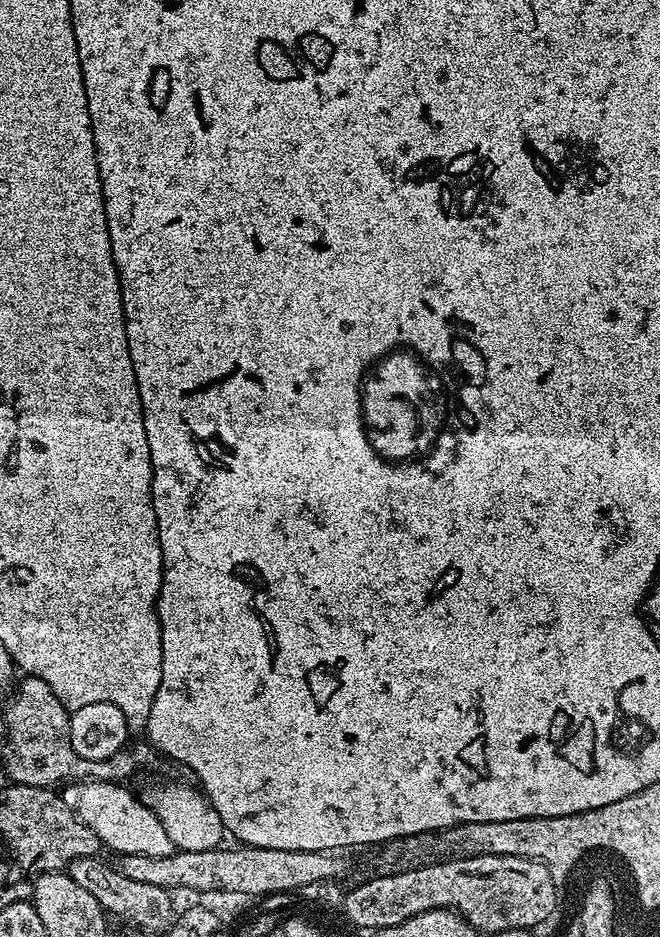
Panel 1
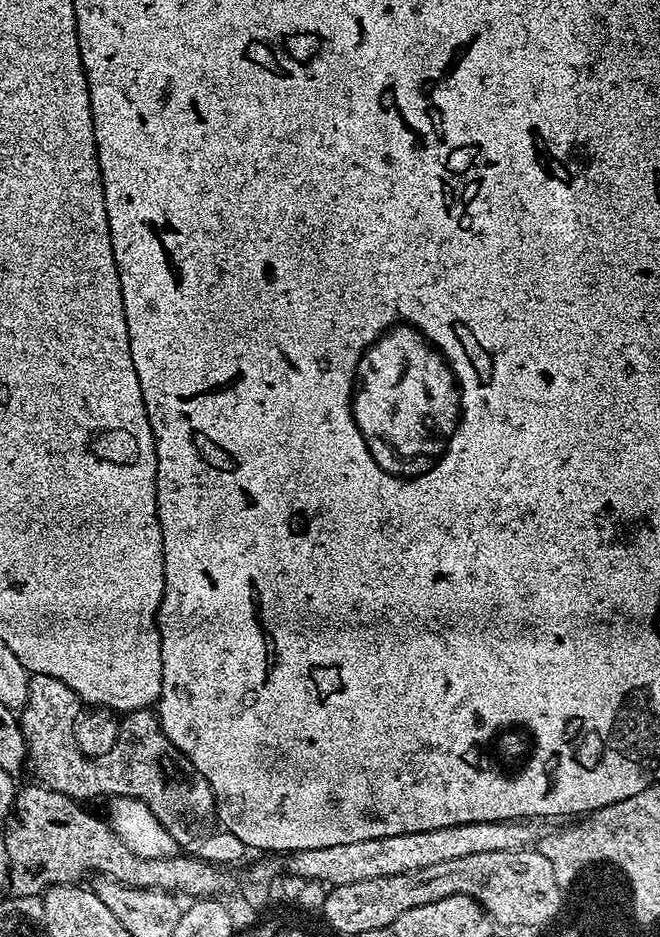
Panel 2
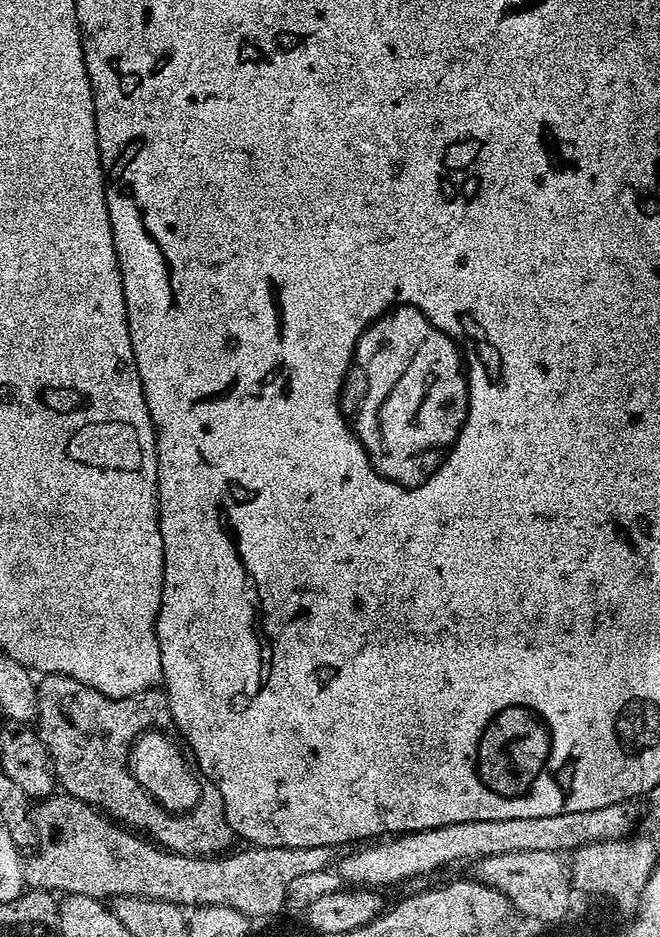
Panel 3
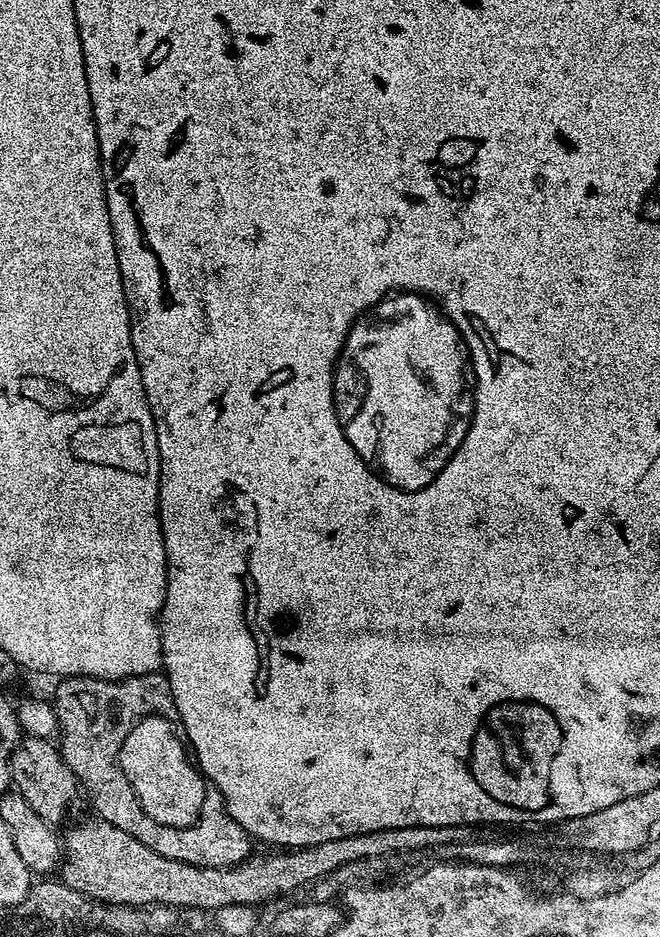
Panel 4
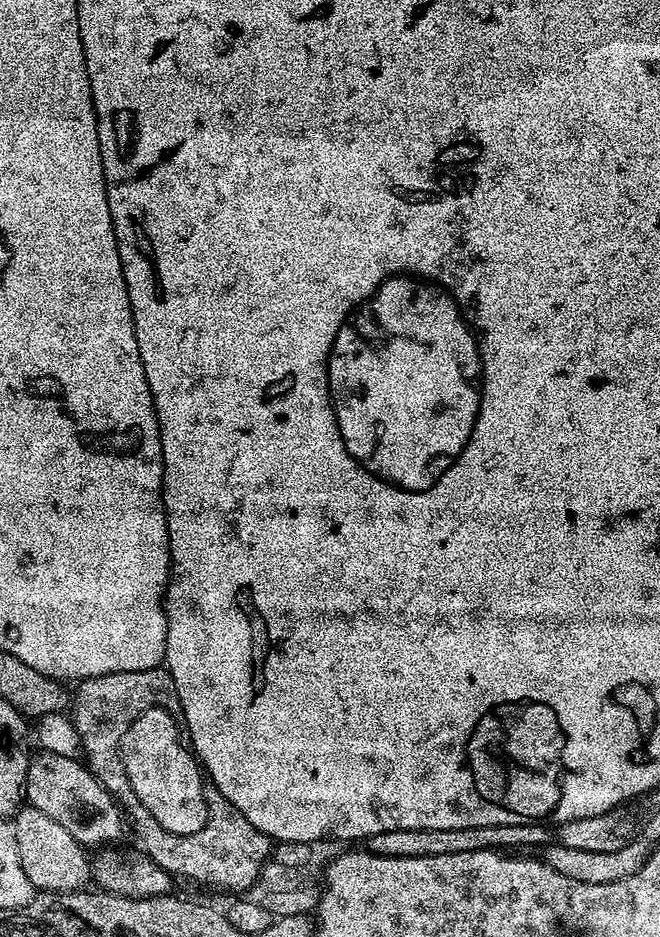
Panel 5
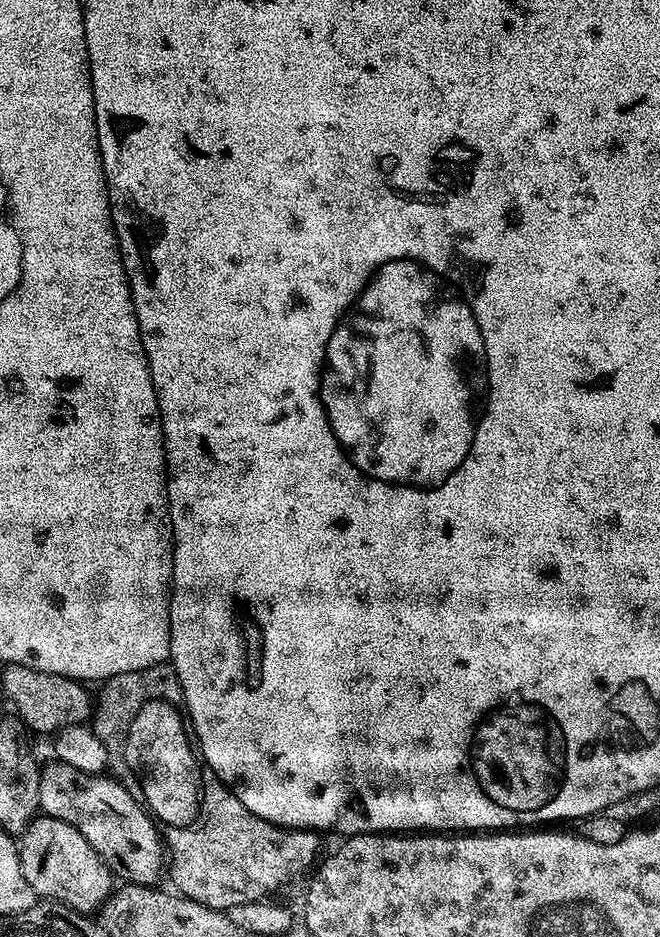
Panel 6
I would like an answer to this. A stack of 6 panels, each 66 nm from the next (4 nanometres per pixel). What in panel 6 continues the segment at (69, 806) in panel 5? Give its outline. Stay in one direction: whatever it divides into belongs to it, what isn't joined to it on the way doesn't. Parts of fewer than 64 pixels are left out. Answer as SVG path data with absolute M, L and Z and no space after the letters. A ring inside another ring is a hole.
M57 760L51 763L40 773L39 804L43 815L74 826L103 858L113 877L129 884L155 885L155 880L162 876L166 852L155 821L139 799L136 796L135 799L115 777L78 770Z

